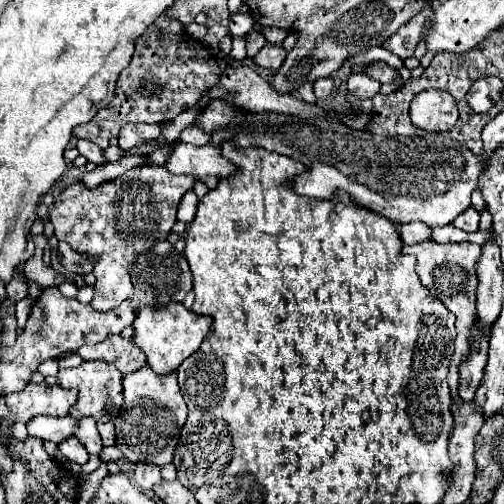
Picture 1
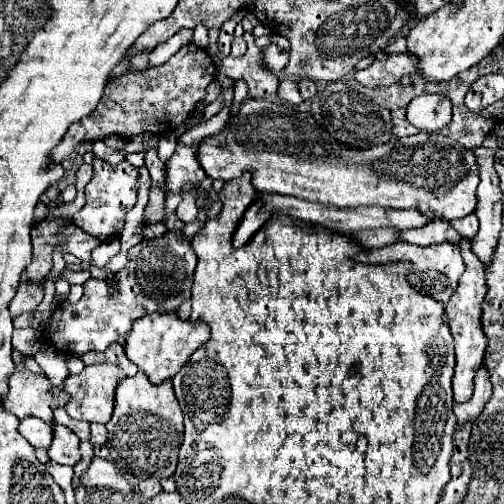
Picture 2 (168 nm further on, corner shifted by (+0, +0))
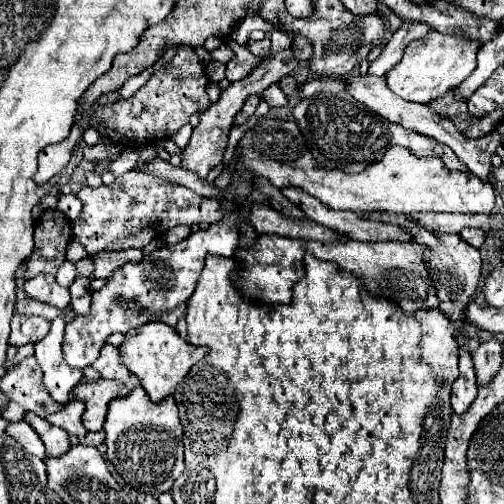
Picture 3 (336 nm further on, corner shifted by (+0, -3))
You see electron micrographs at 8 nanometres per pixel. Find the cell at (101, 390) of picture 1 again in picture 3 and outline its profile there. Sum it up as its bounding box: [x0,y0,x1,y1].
[72,380,128,430]

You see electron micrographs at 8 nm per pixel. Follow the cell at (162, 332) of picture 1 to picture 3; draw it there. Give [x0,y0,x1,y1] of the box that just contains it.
[120,320,206,402]

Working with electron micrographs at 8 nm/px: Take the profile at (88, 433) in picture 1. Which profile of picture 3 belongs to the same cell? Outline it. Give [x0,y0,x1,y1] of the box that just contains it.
[46,400,86,436]

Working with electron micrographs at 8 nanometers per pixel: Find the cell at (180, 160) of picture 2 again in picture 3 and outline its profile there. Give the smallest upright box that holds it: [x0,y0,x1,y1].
[182,48,298,180]

